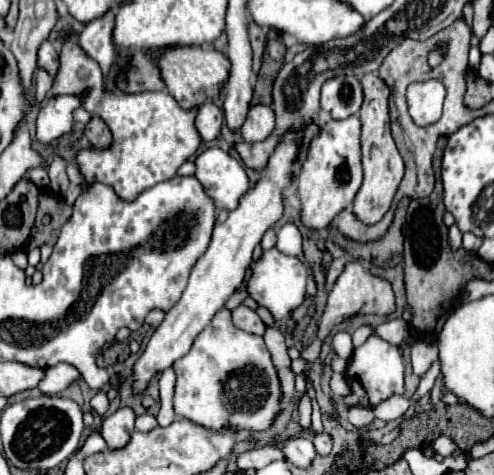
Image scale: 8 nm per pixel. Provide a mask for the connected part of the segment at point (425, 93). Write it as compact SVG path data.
M441 81L411 83L407 87L407 103L411 119L425 127L441 117L441 107L445 99L445 87Z

